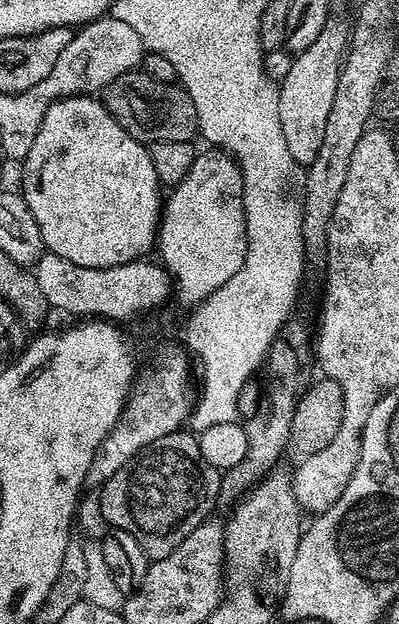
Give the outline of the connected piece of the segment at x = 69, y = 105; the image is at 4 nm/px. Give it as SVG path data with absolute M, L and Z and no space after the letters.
M97 96L53 101L22 166L26 186L20 192L49 252L79 267L100 269L139 260L153 250L162 194L150 150L127 135Z

